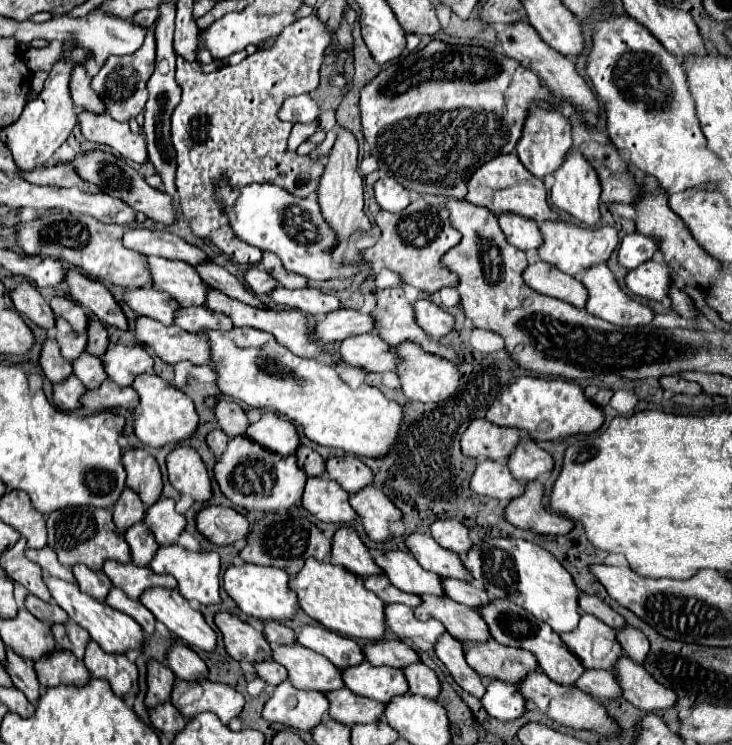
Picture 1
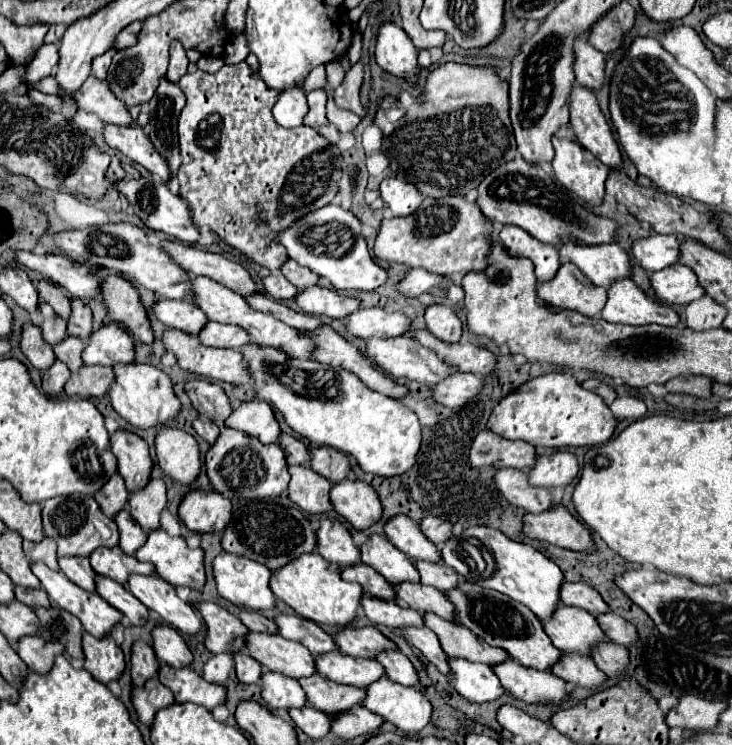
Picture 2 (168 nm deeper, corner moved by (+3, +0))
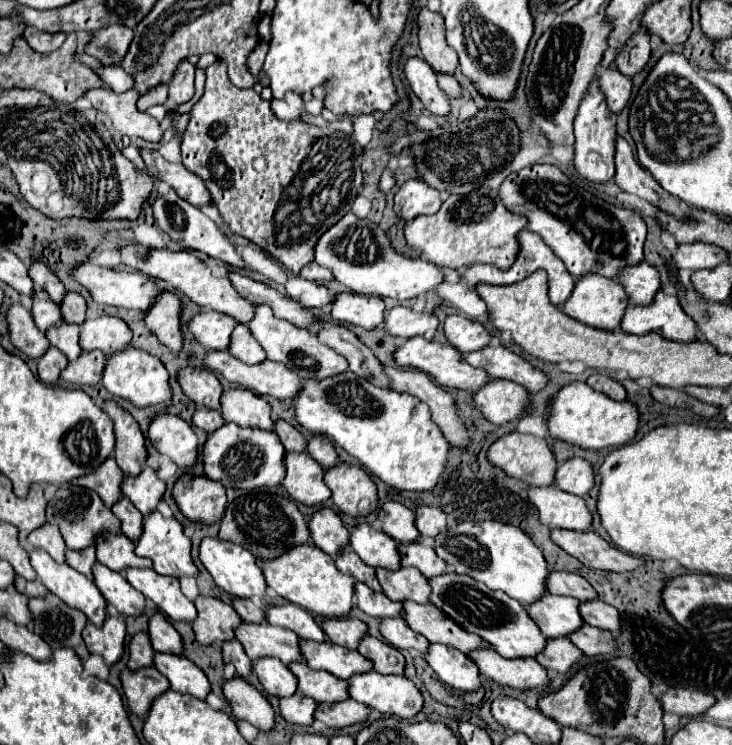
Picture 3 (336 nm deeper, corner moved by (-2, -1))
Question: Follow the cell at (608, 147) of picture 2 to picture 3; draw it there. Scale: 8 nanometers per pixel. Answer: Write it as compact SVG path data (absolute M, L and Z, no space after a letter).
M618 139L616 143L616 175L614 175L616 185L632 195L638 195L640 199L652 203L664 213L670 213L674 217L680 217L684 221L694 221L690 207L686 203L680 203L676 197L666 191L656 183L656 179L636 161L634 151L628 141Z

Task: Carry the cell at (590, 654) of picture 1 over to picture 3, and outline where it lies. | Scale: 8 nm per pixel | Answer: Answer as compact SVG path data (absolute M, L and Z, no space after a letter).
M546 593L536 603L524 605L526 613L538 625L544 637L566 637L584 625L578 613L578 601L572 597L558 597Z

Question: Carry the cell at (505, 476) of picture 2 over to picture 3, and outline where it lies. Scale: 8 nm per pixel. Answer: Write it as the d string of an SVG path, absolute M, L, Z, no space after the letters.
M530 487L528 495L540 511L540 521L550 529L590 531L592 513L582 497L570 495L556 487Z

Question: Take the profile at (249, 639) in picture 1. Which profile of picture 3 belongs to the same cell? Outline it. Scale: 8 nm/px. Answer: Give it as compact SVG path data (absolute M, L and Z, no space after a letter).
M196 597L194 601L198 609L198 617L192 623L192 629L196 633L196 641L202 645L210 645L216 641L228 641L234 639L234 629L240 625L238 613L222 603L216 597Z

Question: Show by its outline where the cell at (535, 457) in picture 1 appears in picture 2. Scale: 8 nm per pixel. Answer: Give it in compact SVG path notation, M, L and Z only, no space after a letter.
M553 452L549 456L537 456L535 466L527 474L527 482L531 486L567 486L579 472L577 458L569 452Z

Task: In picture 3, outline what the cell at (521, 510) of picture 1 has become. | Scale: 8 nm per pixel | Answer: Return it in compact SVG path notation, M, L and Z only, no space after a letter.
M552 529L552 541L590 569L600 569L610 573L628 573L644 565L644 559L616 549L614 545L610 545L608 541L604 541L592 531L580 533L580 531Z

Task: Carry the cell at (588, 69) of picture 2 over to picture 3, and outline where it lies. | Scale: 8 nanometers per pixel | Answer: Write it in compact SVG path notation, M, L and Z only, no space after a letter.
M604 69L600 75L600 87L608 99L608 107L614 113L620 113L630 103L632 79L622 75L618 69Z

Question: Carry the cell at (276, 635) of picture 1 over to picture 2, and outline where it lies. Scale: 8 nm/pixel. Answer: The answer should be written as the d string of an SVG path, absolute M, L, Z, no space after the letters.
M241 612L241 622L251 630L251 632L265 632L265 634L277 634L277 624L269 618L265 618L259 612Z

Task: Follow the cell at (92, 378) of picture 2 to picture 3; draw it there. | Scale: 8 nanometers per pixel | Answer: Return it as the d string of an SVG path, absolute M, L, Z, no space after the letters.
M98 349L94 351L82 351L80 357L76 361L70 361L66 369L62 369L60 379L68 385L96 385L102 379L102 371L104 371L104 353L100 353Z

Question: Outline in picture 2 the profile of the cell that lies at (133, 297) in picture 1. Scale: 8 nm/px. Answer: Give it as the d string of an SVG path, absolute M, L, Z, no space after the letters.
M161 298L151 306L151 312L167 328L177 328L189 334L197 334L207 322L205 312L197 308L191 300L163 300Z

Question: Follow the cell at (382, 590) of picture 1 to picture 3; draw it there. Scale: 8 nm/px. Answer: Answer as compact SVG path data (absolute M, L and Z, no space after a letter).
M348 547L342 549L342 551L336 555L334 563L336 563L338 571L350 573L356 581L366 583L366 585L368 585L370 589L374 589L374 591L382 591L382 587L380 587L380 583L378 583L378 579L376 579L376 571L374 571L372 567L368 567L352 549L348 549Z

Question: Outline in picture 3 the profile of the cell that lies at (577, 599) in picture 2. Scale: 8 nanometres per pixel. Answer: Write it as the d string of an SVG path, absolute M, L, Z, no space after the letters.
M550 571L546 579L546 589L552 595L568 595L578 601L596 599L596 591L590 587L590 583L584 577L568 571Z

